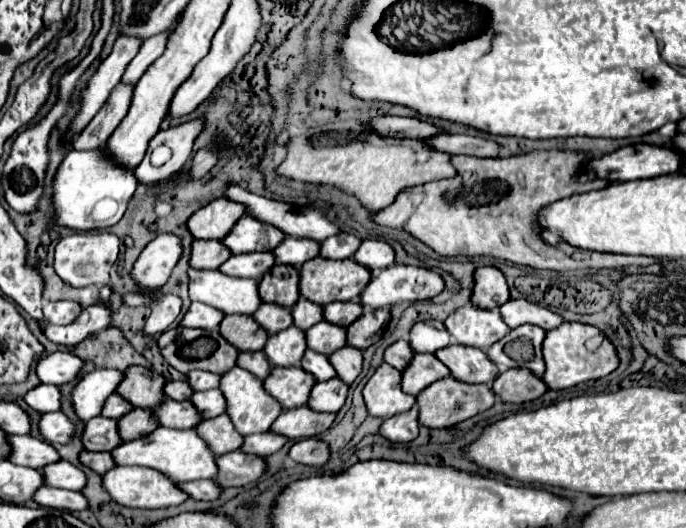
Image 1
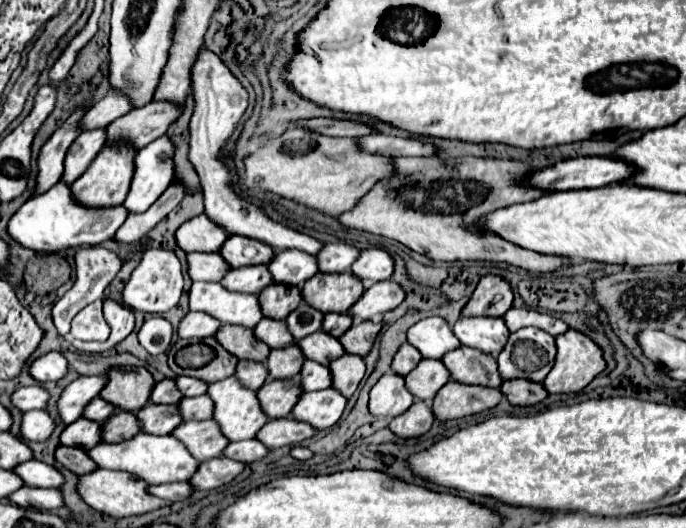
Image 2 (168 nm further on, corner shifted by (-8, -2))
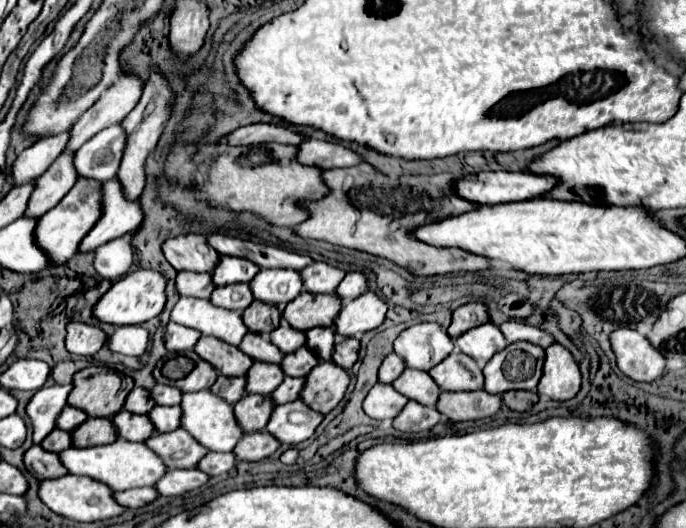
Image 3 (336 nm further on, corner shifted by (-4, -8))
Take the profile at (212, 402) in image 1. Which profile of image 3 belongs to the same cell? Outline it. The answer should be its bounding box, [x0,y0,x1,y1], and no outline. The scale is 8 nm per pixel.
[147,406,183,432]

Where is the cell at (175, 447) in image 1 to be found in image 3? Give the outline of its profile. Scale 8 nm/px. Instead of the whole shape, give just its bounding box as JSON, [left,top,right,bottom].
[59,438,167,490]

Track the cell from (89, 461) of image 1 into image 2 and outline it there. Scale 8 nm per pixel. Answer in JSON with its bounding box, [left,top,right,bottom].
[55,446,97,474]

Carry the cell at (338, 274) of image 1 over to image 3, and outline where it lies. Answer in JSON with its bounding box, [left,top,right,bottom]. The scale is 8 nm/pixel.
[283,292,341,330]

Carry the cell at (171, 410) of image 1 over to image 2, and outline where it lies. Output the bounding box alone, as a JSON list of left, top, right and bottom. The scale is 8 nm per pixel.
[135,404,181,434]

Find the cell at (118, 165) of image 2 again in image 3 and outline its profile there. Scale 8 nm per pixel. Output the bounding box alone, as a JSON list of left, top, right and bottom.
[35,178,103,264]

